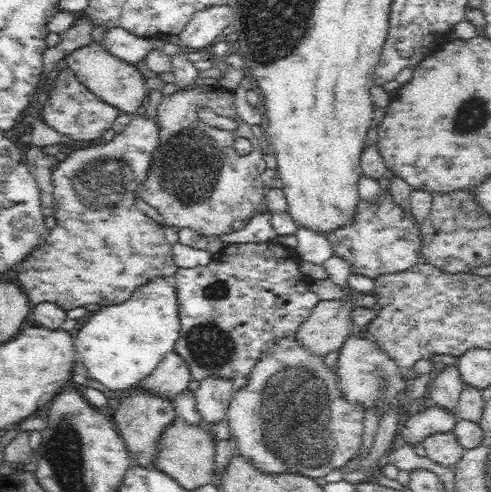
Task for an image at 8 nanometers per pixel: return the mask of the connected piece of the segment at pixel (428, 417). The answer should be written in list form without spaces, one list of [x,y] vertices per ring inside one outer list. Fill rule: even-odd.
[[[438,405],[431,406],[424,411],[416,412],[405,422],[405,427],[397,437],[396,444],[406,442],[419,446],[428,435],[452,431],[458,420],[454,413]]]

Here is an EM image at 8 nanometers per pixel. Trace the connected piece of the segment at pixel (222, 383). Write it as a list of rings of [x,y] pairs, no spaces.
[[[214,375],[201,380],[199,387],[193,392],[195,407],[200,417],[207,423],[219,423],[226,420],[234,393],[232,388],[232,379]]]

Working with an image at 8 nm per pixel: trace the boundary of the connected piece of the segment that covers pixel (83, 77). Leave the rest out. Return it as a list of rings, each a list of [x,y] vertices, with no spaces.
[[[93,40],[88,46],[76,48],[74,52],[67,54],[65,59],[69,69],[75,72],[80,83],[90,89],[98,99],[110,104],[120,113],[131,116],[142,108],[142,101],[147,96],[142,73],[132,63],[108,51],[103,43]]]

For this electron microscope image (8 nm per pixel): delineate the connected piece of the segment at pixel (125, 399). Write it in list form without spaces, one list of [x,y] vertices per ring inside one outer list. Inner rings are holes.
[[[138,384],[131,386],[128,390],[119,393],[119,403],[117,404],[113,421],[119,434],[121,434],[120,437],[122,437],[122,439],[124,439],[124,443],[126,443],[128,452],[130,451],[132,454],[136,454],[136,465],[140,465],[149,469],[155,468],[153,462],[155,461],[158,452],[158,440],[160,440],[160,436],[163,435],[164,429],[174,423],[176,418],[178,418],[174,408],[175,406],[173,401],[170,401],[170,399],[166,397],[156,395],[156,393],[148,393],[148,391],[140,389]]]

